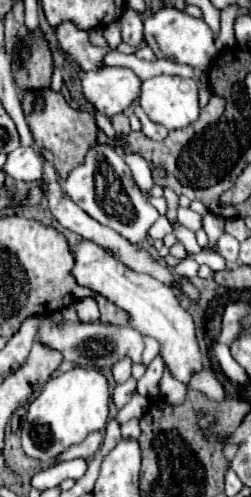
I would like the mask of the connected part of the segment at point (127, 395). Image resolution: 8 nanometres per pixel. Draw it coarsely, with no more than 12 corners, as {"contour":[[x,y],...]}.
{"contour":[[131,377],[113,389],[113,403],[121,409],[131,399],[137,379]]}

